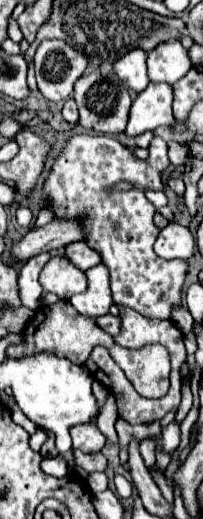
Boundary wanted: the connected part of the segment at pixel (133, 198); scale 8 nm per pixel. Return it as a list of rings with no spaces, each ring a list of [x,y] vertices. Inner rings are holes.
[[[71,135],[67,147],[53,165],[43,193],[47,197],[47,205],[55,207],[57,215],[69,213],[69,217],[79,215],[83,219],[83,227],[89,231],[87,243],[101,253],[103,263],[111,271],[111,291],[115,305],[127,305],[145,317],[165,319],[171,317],[171,309],[175,305],[181,305],[187,261],[167,261],[157,257],[153,251],[153,243],[160,233],[153,223],[157,209],[143,191],[163,189],[161,171],[169,165],[167,143],[159,137],[153,137],[149,153],[149,159],[141,161],[109,135]],[[123,179],[131,181],[135,189],[107,191],[107,187]]]

